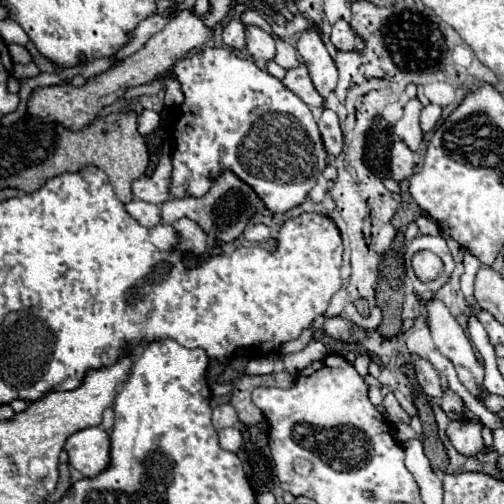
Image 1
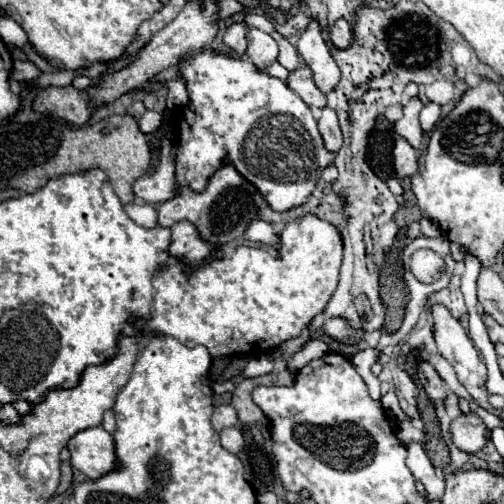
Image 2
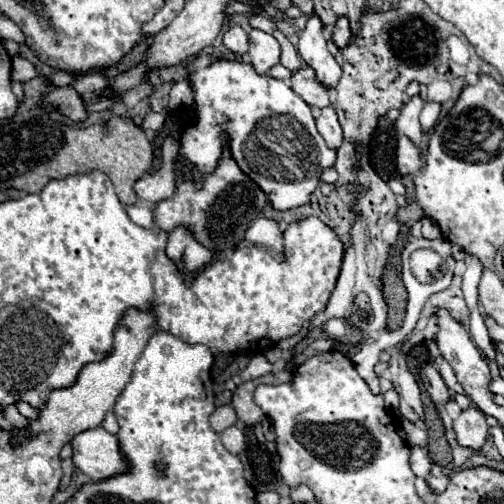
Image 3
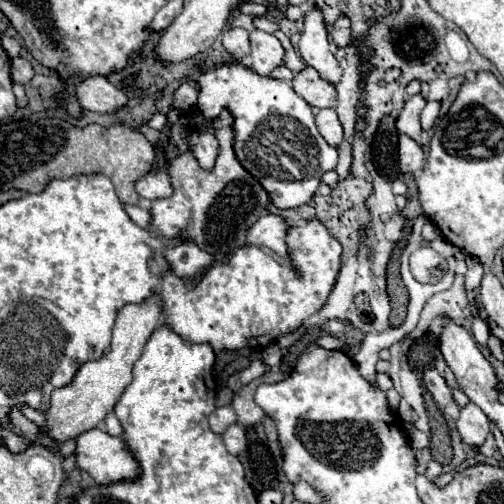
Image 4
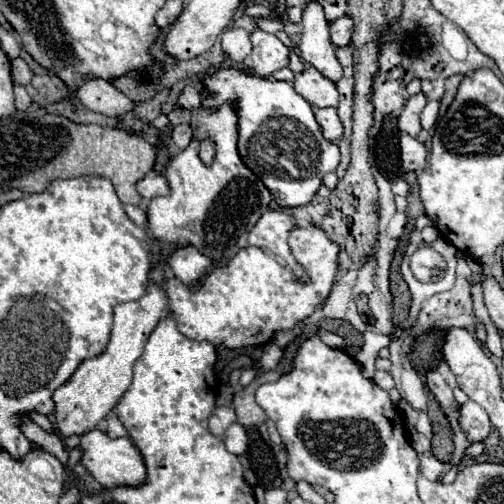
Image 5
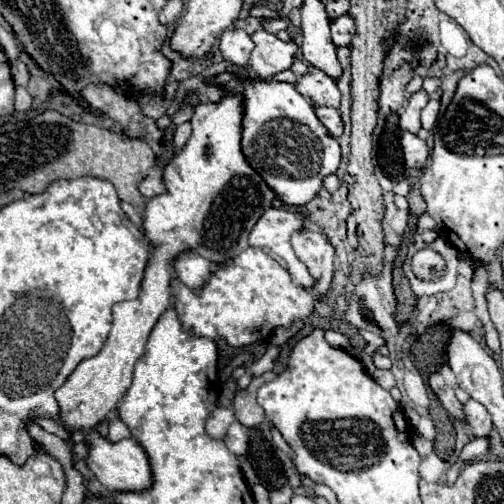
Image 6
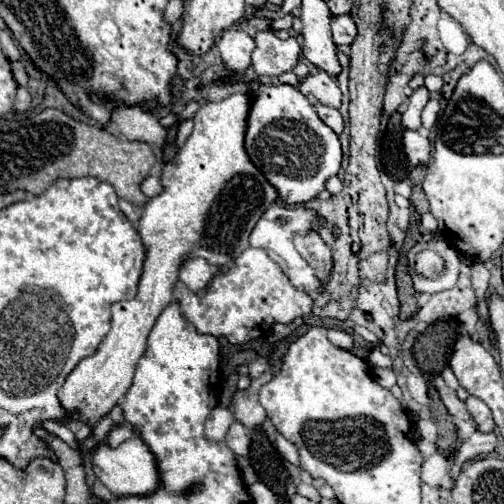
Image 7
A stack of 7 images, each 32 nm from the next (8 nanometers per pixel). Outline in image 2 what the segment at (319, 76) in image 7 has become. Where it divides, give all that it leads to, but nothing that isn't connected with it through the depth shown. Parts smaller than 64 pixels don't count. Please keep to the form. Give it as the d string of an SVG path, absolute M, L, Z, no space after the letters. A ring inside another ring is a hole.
M302 64L298 70L290 72L288 86L290 86L308 106L316 106L316 108L324 108L324 106L326 106L326 94L314 84L314 80L312 80L312 70L310 70L306 64Z

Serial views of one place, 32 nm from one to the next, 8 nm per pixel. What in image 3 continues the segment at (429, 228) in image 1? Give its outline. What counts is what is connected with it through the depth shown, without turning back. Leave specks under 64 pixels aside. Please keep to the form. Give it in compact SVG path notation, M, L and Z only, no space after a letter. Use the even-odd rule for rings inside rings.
M424 218L424 220L422 220L422 236L432 240L432 238L442 236L442 232L440 232L440 228L438 228L430 218Z

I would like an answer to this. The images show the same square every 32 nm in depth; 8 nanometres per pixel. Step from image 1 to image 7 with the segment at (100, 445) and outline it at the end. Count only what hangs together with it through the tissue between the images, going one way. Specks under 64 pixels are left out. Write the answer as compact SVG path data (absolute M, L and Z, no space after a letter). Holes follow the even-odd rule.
M138 436L122 442L118 448L110 448L108 444L102 444L92 458L92 466L100 482L114 496L152 496L160 488L160 472L158 472L156 456Z

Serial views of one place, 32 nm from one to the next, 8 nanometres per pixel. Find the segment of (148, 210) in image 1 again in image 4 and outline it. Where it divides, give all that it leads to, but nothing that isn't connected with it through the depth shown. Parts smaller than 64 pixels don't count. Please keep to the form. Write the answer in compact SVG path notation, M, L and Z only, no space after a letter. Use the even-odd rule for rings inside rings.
M124 206L124 210L132 218L134 224L138 224L140 228L150 228L150 212L148 212L148 208L142 208L142 206Z

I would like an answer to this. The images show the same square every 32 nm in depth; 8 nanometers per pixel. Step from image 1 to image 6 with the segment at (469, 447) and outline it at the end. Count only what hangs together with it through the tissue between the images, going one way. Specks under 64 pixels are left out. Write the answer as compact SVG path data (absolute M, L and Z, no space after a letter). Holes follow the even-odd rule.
M468 400L464 404L464 412L466 412L466 422L472 426L474 436L488 436L492 432L492 418L488 414L488 410L476 402L476 400Z

